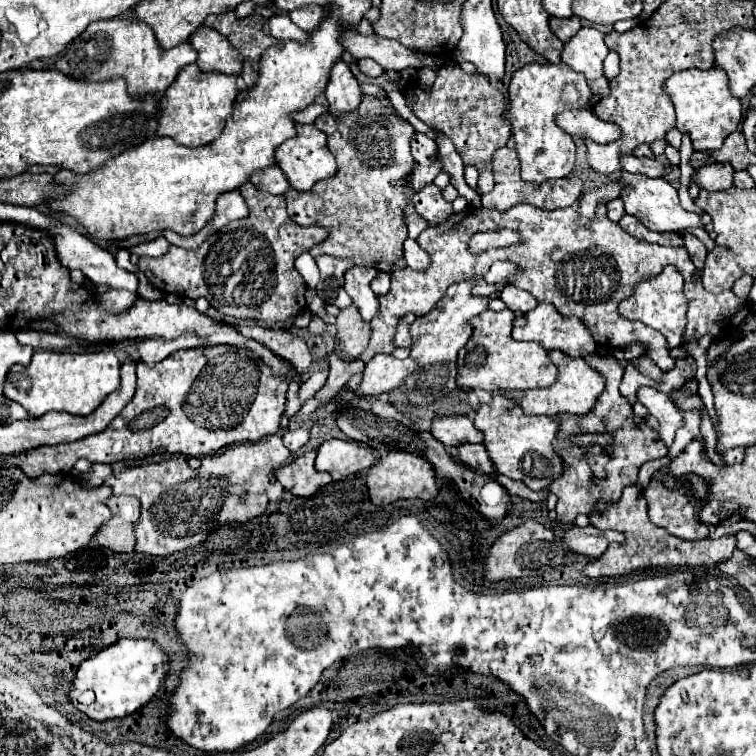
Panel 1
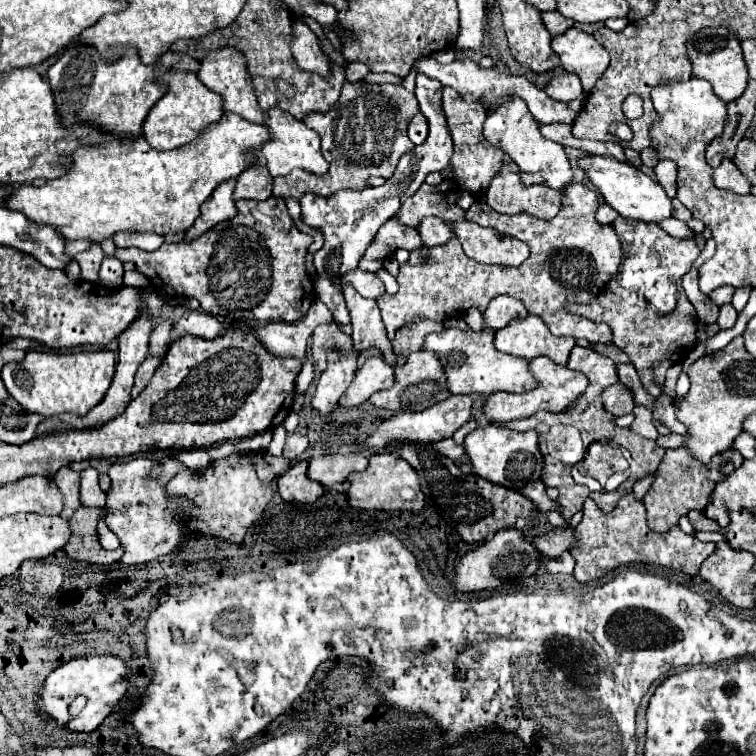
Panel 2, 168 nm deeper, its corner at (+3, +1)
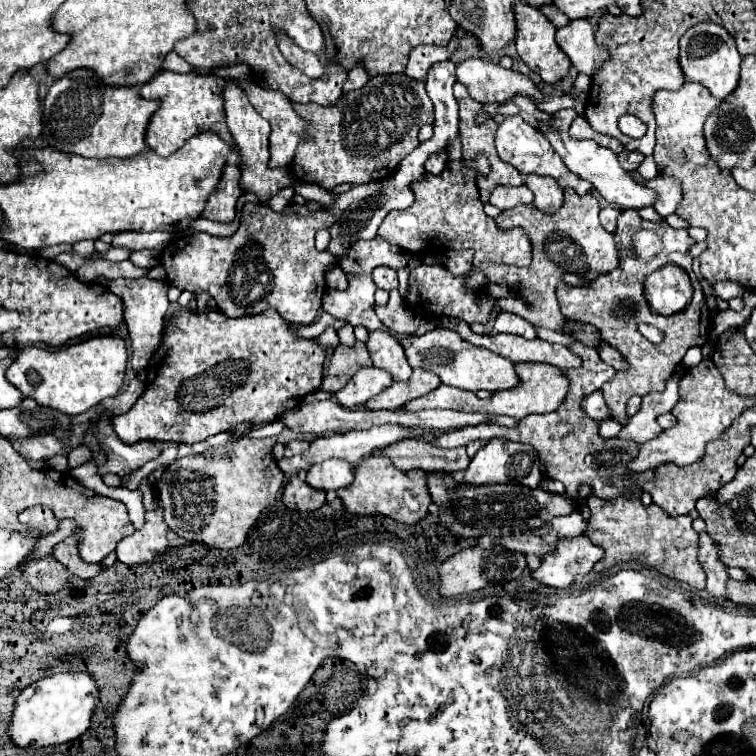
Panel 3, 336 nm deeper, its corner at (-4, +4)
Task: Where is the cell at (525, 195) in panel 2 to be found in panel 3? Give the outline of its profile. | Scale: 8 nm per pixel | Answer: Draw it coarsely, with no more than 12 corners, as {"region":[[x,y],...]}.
{"region":[[527,175],[525,185],[535,195],[535,207],[555,213],[563,189],[551,177]]}

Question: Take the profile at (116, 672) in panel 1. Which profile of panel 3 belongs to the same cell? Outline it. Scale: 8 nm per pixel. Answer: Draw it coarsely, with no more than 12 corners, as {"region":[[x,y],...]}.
{"region":[[55,673],[15,699],[19,749],[87,731],[99,691],[87,673]]}

